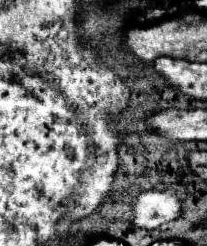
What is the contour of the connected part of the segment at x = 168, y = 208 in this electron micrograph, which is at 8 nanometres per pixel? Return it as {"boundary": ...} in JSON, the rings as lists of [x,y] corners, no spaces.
{"boundary":[[[157,190],[141,192],[131,206],[135,210],[133,224],[145,230],[153,230],[161,224],[177,220],[183,210],[183,202],[177,196]]]}

